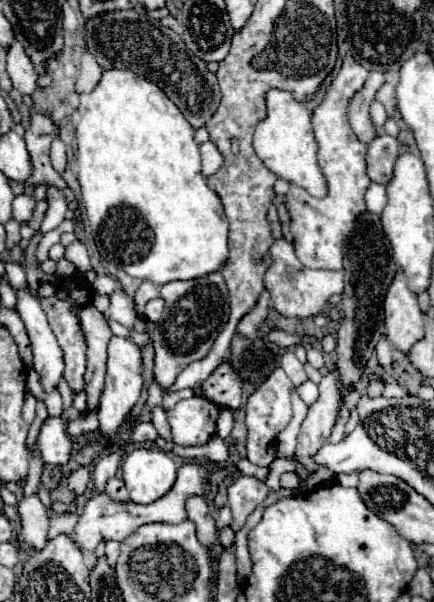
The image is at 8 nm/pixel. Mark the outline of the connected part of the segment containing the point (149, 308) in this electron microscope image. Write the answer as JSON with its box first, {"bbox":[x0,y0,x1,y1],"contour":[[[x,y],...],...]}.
{"bbox":[144,298,164,322],"contour":[[[156,298],[156,300],[150,300],[146,304],[146,310],[144,310],[144,318],[148,322],[158,322],[160,316],[162,316],[162,310],[164,310],[164,300],[162,298]]]}

